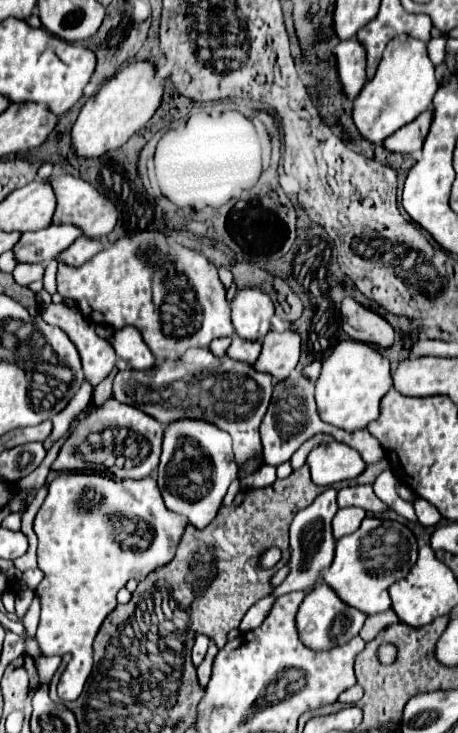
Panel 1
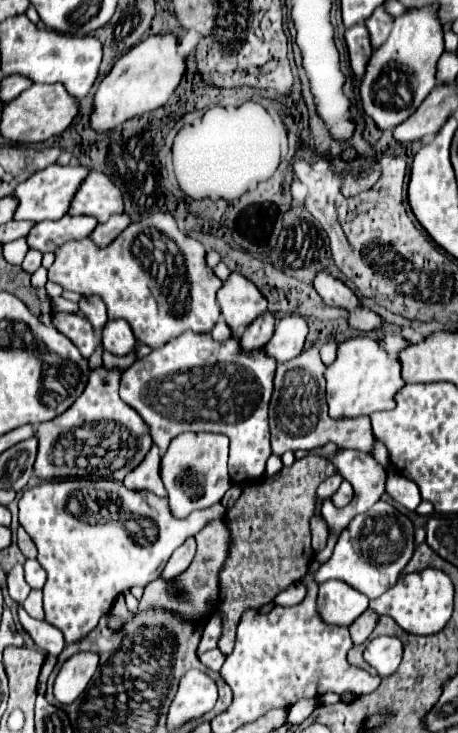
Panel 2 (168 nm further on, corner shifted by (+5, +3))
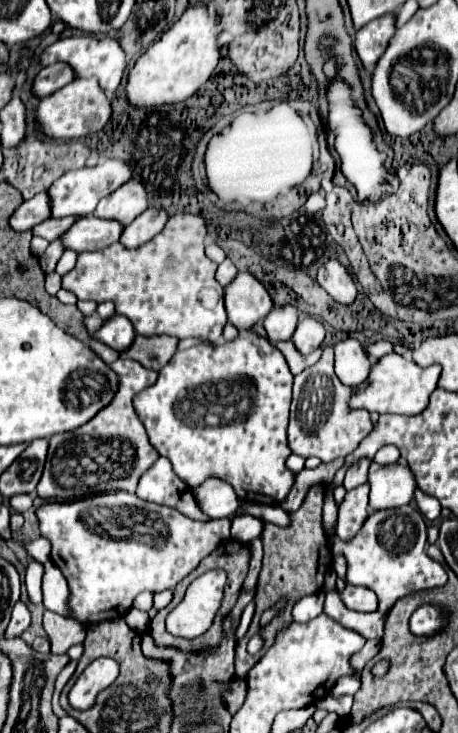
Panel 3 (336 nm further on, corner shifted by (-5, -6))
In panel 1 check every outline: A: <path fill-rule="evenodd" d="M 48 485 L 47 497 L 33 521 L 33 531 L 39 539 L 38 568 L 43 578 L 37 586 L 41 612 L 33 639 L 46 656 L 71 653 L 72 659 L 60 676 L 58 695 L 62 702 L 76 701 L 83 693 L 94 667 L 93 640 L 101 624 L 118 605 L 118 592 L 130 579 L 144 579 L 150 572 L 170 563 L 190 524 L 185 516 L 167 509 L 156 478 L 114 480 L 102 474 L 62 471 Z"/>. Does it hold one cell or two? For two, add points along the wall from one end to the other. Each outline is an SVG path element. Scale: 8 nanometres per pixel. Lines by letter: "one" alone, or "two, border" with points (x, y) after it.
A: one

